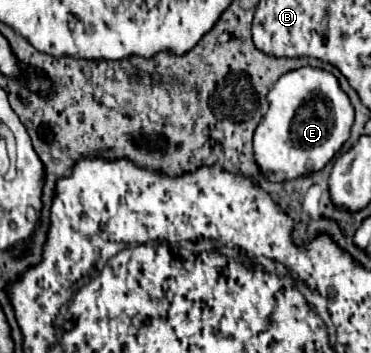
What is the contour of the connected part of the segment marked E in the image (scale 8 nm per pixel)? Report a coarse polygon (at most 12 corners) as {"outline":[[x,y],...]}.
{"outline":[[329,71],[271,87],[253,135],[271,181],[321,171],[353,107]]}

